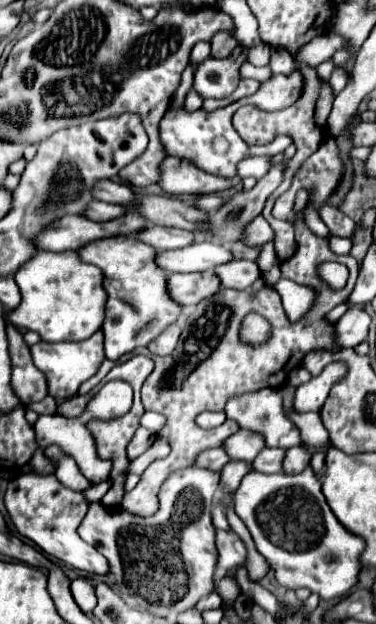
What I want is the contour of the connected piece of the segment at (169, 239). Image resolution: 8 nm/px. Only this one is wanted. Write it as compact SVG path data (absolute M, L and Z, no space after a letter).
M155 227L143 229L139 233L139 239L145 241L147 245L155 245L159 251L169 251L169 249L183 249L193 243L193 233L187 233L183 229L171 229L171 227Z

